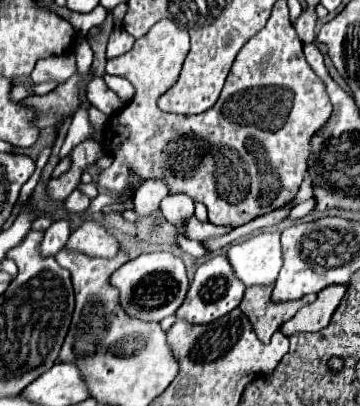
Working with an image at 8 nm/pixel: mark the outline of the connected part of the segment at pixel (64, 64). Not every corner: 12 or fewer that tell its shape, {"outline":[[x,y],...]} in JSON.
{"outline":[[72,54],[38,60],[30,78],[66,82],[76,72]]}

